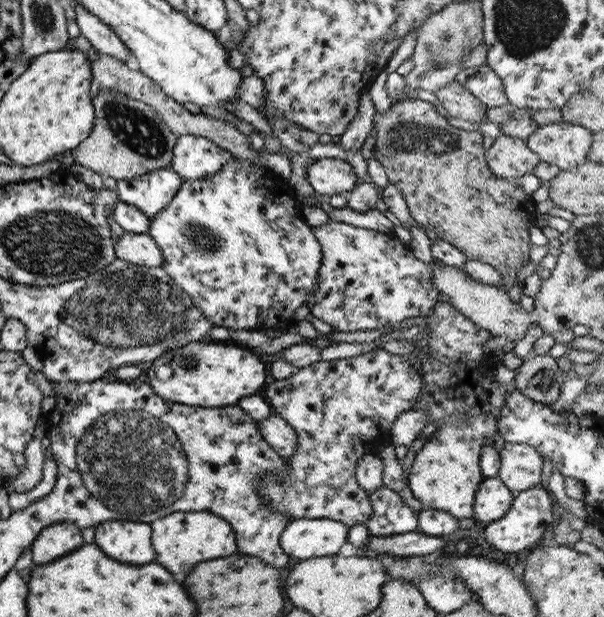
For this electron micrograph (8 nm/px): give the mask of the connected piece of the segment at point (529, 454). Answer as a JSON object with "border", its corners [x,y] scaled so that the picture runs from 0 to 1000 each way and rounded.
{"border":[[[834,718],[825,737],[825,773],[849,802],[892,788],[897,741],[881,723],[866,718]]]}

